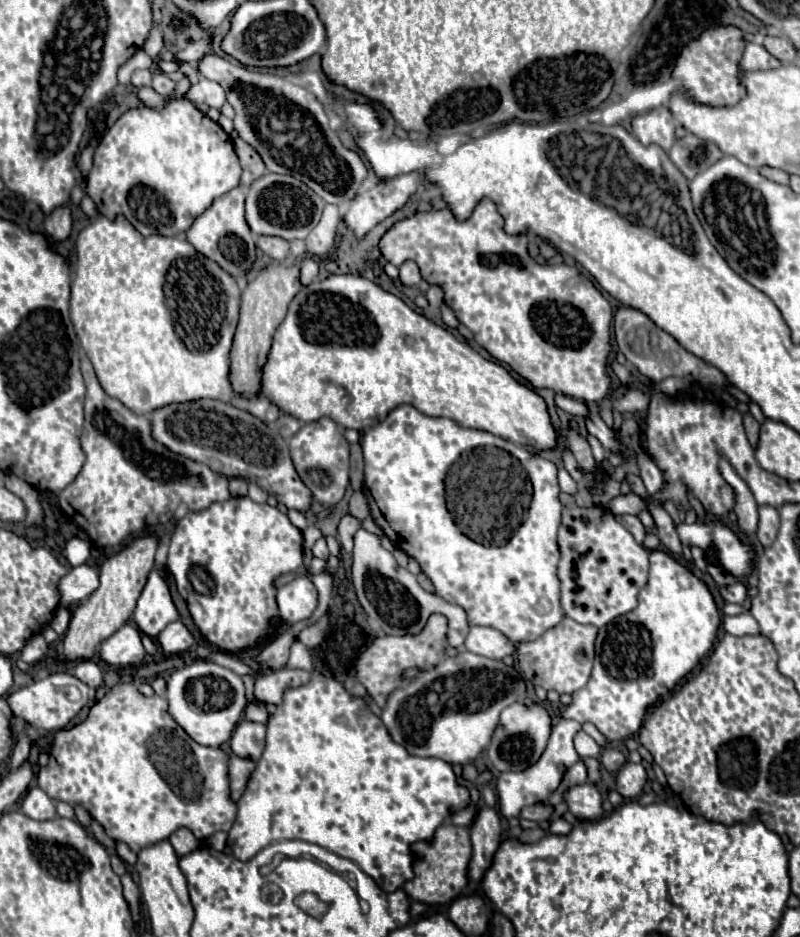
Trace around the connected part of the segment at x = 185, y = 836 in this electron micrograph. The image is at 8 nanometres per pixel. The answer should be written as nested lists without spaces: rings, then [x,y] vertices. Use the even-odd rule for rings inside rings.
[[[178,829],[176,833],[170,835],[168,841],[172,843],[172,847],[174,847],[174,851],[176,851],[178,857],[188,855],[190,851],[194,851],[194,849],[200,847],[200,841],[194,837],[194,833],[190,833],[190,829]]]

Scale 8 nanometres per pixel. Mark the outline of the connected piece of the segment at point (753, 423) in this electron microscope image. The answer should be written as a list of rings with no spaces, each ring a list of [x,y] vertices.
[[[750,413],[744,415],[744,429],[746,429],[746,437],[748,437],[750,445],[756,449],[756,445],[758,445],[758,429],[760,429],[760,423],[758,423]]]

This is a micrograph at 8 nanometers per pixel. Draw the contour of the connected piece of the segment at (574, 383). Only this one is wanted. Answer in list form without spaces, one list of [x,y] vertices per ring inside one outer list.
[[[484,197],[464,221],[458,221],[448,207],[418,211],[396,221],[380,237],[378,249],[382,257],[396,267],[406,259],[412,259],[420,267],[424,281],[442,287],[444,303],[454,311],[458,321],[472,331],[476,343],[496,361],[524,377],[534,389],[550,387],[554,393],[564,393],[586,403],[598,403],[610,391],[606,361],[610,353],[612,307],[608,299],[576,267],[536,263],[526,253],[526,235],[508,235],[504,231],[502,215],[488,197]]]

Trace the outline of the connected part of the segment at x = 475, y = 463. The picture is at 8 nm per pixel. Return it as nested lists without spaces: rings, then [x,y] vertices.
[[[398,405],[396,409],[392,409],[384,421],[380,421],[378,425],[370,427],[364,433],[360,443],[362,443],[362,451],[364,451],[364,475],[366,475],[364,495],[368,499],[374,521],[398,549],[412,555],[420,563],[422,571],[432,579],[436,593],[444,601],[460,605],[468,613],[470,625],[494,627],[494,629],[502,631],[512,643],[538,639],[544,631],[558,625],[558,621],[564,617],[562,607],[560,607],[560,581],[556,575],[556,567],[558,567],[558,559],[560,559],[556,533],[558,533],[558,525],[560,525],[562,503],[558,499],[560,487],[558,487],[558,479],[556,479],[556,465],[552,461],[534,457],[526,447],[506,441],[506,439],[492,435],[488,431],[462,427],[448,417],[428,417],[428,415],[420,413],[418,409],[414,409],[412,405]]]

